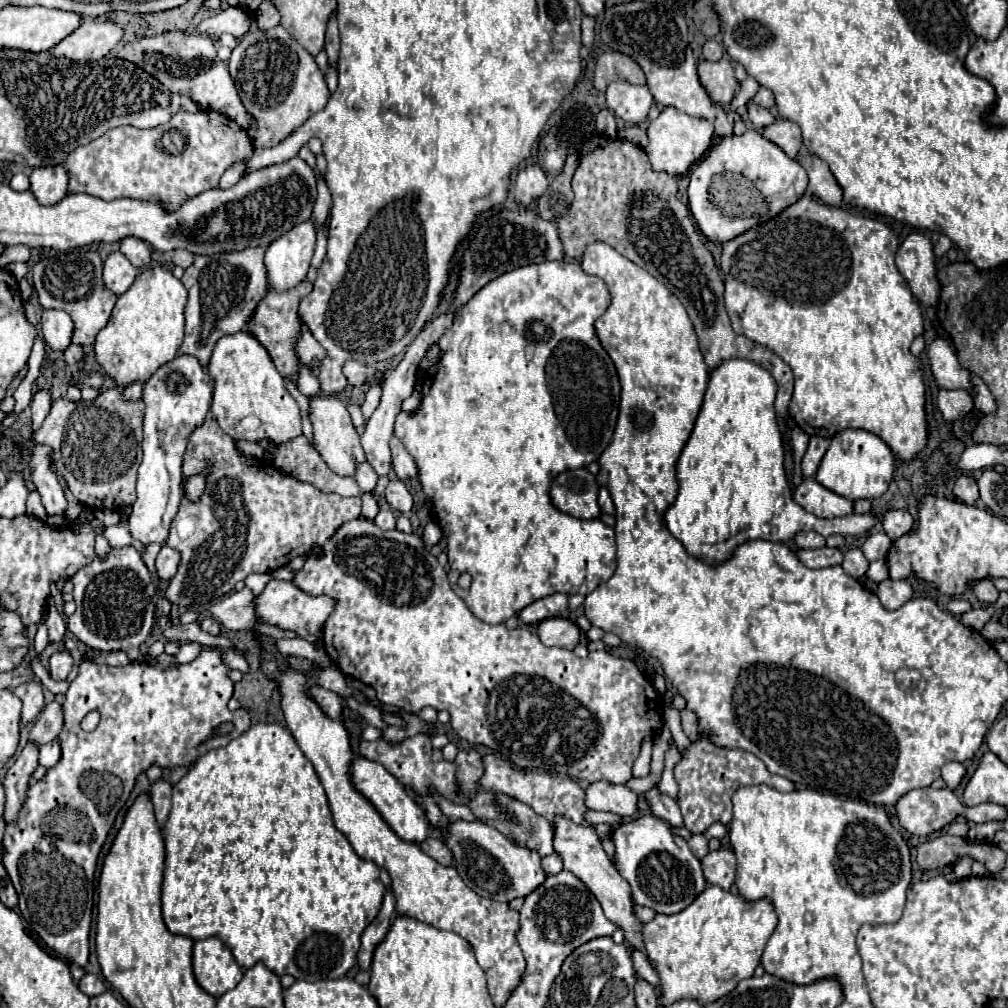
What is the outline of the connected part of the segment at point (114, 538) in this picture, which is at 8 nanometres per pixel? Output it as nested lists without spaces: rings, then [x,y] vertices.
[[[120,523],[120,525],[112,525],[112,527],[108,527],[108,529],[104,531],[104,537],[106,537],[108,543],[110,543],[112,547],[116,547],[116,549],[130,545],[130,547],[138,549],[140,553],[144,553],[144,545],[142,545],[140,541],[136,541],[136,539],[130,535],[130,529],[128,529],[126,523]]]

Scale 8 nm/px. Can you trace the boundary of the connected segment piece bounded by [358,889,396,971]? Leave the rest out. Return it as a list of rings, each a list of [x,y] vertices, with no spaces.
[[[388,889],[386,895],[384,895],[384,903],[382,903],[380,913],[376,915],[376,919],[374,919],[374,921],[364,929],[364,933],[362,933],[362,947],[360,947],[360,951],[358,951],[358,965],[360,965],[360,969],[364,969],[364,971],[370,969],[374,949],[384,941],[384,937],[386,937],[390,925],[392,925],[394,905],[396,905],[396,897],[394,897],[392,889]]]

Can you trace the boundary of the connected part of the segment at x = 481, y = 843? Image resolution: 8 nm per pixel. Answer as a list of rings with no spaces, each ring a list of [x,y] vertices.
[[[458,819],[450,823],[446,845],[454,853],[454,867],[458,869],[460,877],[480,897],[510,903],[516,897],[528,897],[546,881],[546,871],[540,863],[542,857],[536,851],[520,847],[514,841],[508,841],[500,831],[482,821],[470,823]]]

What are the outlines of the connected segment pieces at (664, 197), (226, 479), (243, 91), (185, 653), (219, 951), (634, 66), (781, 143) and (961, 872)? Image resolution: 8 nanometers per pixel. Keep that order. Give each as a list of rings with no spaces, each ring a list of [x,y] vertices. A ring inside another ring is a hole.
[[[598,135],[586,141],[580,149],[580,161],[572,179],[572,189],[574,201],[570,211],[558,221],[558,235],[564,245],[564,255],[568,259],[580,259],[590,243],[604,241],[632,263],[646,269],[686,307],[694,323],[706,365],[714,369],[728,357],[750,359],[764,365],[764,369],[768,369],[778,383],[776,411],[786,417],[786,407],[794,391],[792,369],[778,355],[764,357],[756,351],[756,343],[750,343],[744,335],[732,331],[722,297],[724,281],[690,209],[676,195],[676,175],[656,173],[650,167],[646,153],[638,145],[626,139],[608,139]]]
[[[210,415],[188,441],[184,455],[184,479],[202,471],[206,459],[214,461],[214,471],[208,477],[208,489],[204,491],[198,503],[190,503],[186,497],[180,503],[180,509],[172,521],[168,545],[178,549],[182,555],[178,573],[170,579],[166,599],[178,603],[180,607],[206,605],[212,599],[228,595],[238,581],[244,581],[250,573],[272,573],[282,565],[288,565],[296,555],[308,553],[312,547],[322,545],[332,533],[352,517],[360,515],[360,497],[342,497],[336,493],[324,493],[310,483],[302,483],[292,475],[278,471],[272,463],[262,459],[246,457],[236,447],[228,433],[222,431],[218,421]]]
[[[282,25],[268,31],[252,27],[240,37],[228,67],[244,107],[256,117],[256,127],[248,129],[254,147],[272,147],[286,139],[306,119],[324,109],[330,99],[326,77],[316,59]]]
[[[186,643],[180,647],[178,655],[176,655],[176,663],[192,663],[202,651],[200,643]]]
[[[216,937],[194,941],[192,965],[198,985],[214,997],[234,989],[242,979],[242,969],[232,951]]]
[[[610,49],[610,51],[604,51],[596,61],[594,87],[600,91],[606,91],[606,87],[616,79],[624,79],[634,85],[646,83],[644,71],[640,69],[640,65],[632,57]]]
[[[778,117],[772,125],[764,127],[762,135],[776,143],[788,157],[796,157],[800,145],[802,145],[802,135],[800,135],[800,127],[794,123],[794,121],[788,121],[788,119],[782,119]]]
[[[962,857],[956,865],[954,865],[954,873],[956,873],[956,877],[958,879],[964,879],[964,877],[968,877],[970,875],[970,865],[974,863],[974,859],[972,857]]]

